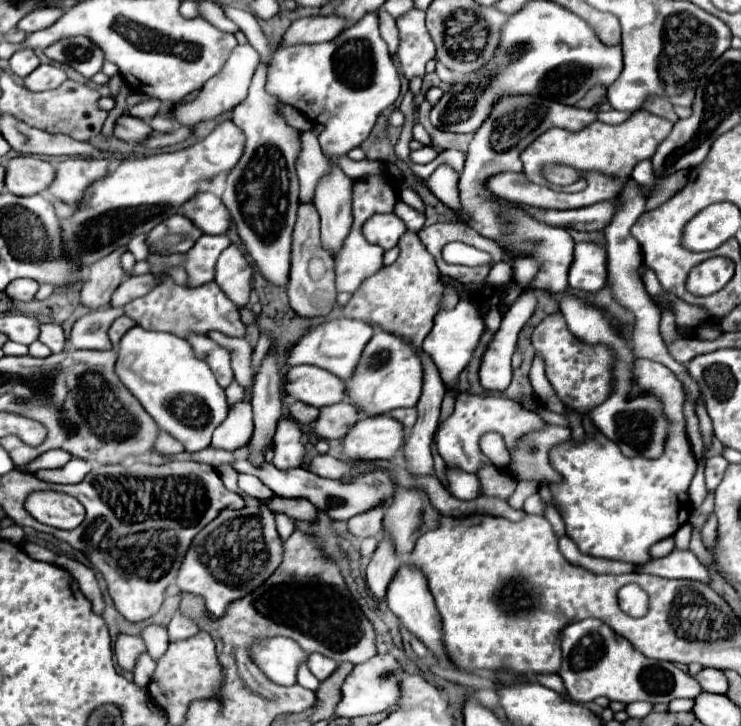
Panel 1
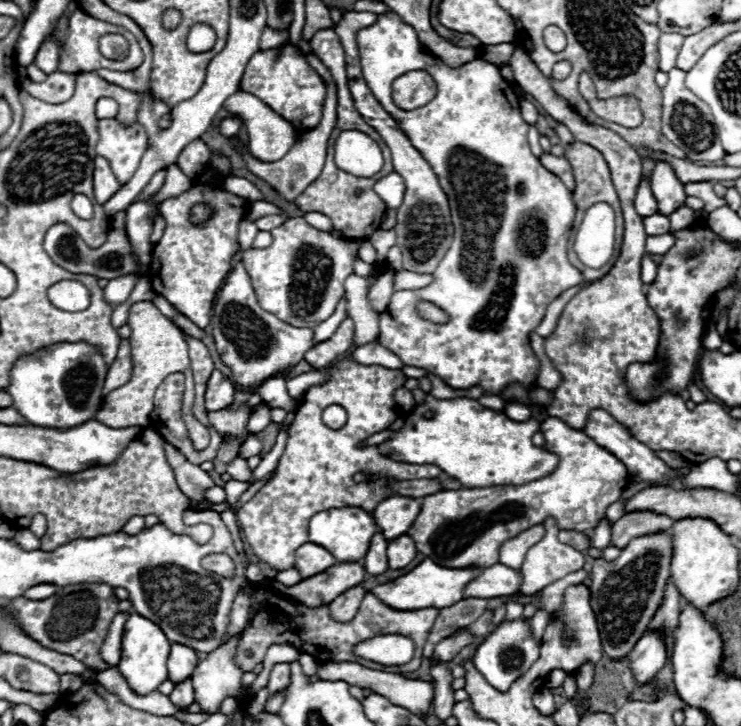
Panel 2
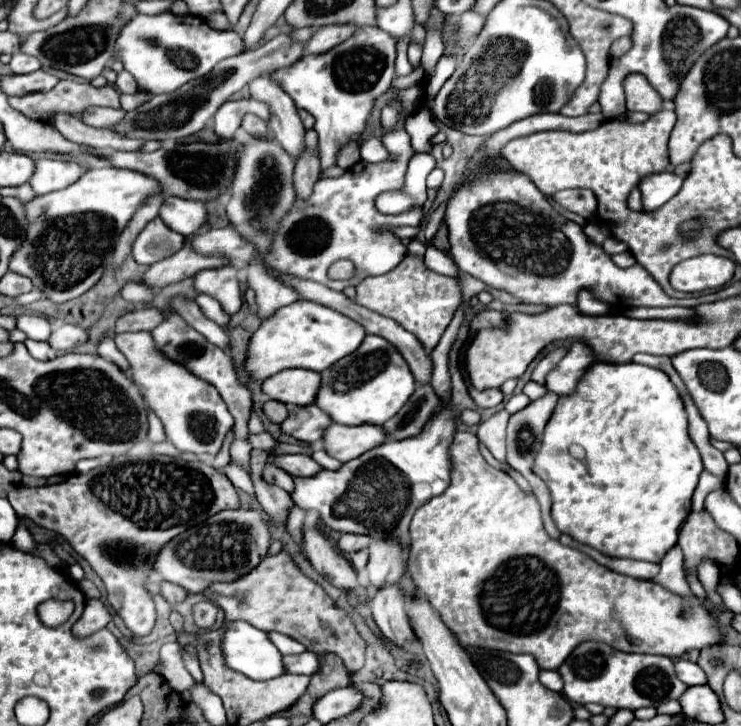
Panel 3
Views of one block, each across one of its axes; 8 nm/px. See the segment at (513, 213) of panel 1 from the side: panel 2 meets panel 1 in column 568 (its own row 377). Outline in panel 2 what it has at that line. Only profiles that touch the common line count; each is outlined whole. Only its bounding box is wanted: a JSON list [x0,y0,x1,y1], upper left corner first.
[104,262,314,394]

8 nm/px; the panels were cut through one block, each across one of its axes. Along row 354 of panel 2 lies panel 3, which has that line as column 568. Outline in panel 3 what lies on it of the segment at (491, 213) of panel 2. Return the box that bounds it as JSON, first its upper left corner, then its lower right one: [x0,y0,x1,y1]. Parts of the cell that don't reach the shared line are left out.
[534,362,702,562]

